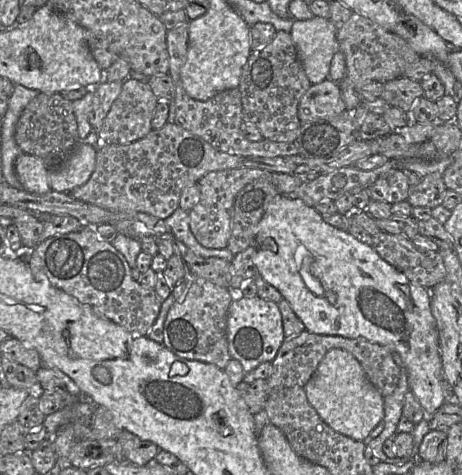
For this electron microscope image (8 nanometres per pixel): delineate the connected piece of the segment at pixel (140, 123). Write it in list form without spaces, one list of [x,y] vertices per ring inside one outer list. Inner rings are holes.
[[[132,77],[125,79],[119,96],[113,102],[97,132],[100,144],[124,145],[145,137],[152,130],[152,119],[158,102],[147,81]]]

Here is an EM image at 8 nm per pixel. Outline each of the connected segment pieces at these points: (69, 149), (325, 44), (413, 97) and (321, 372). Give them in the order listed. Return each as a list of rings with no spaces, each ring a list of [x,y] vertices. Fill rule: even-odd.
[[[39,92],[22,111],[15,128],[15,141],[22,152],[42,158],[48,169],[63,164],[79,144],[77,122],[72,101],[65,99],[61,93]]]
[[[323,17],[293,21],[290,35],[312,84],[329,79],[332,58],[339,51],[336,32],[334,23]]]
[[[399,77],[384,83],[381,97],[390,106],[410,114],[416,102],[423,97],[423,88],[418,81]]]
[[[329,350],[304,386],[309,404],[334,431],[357,441],[366,439],[384,417],[384,397],[368,380],[359,361],[348,351]]]

